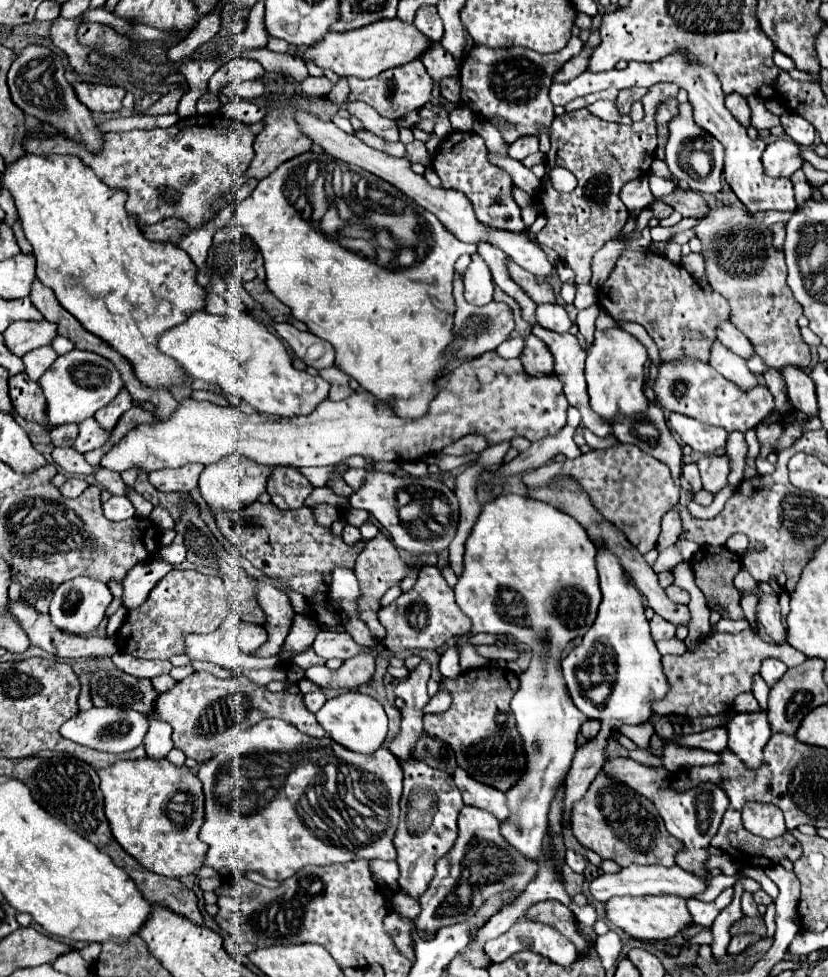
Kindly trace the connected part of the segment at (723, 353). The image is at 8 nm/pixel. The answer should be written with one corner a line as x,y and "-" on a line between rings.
716,342
712,346
712,356
710,356
710,366
716,368
726,380
734,382
738,388
750,390
758,384
758,378
754,372
748,370
746,360
742,360
740,356
732,354
730,350
726,350
720,342

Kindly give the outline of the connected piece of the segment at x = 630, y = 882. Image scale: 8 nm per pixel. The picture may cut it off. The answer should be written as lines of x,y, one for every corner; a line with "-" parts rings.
628,866
624,870
620,870
618,874
600,874
596,880
592,880
590,884
590,892
596,900
606,902
612,896
646,896
646,894
676,894
682,898
690,898
698,892
704,892
708,886
706,880
682,870
680,866

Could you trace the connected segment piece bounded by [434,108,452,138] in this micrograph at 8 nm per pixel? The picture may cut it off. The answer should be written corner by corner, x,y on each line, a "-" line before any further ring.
444,108
440,110
440,122
434,126
434,134
440,138
446,138
452,132
452,126
448,122
448,112
444,112

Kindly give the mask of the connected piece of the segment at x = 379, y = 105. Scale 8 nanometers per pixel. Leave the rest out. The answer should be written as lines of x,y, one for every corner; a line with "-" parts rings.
420,60
390,68
390,70
382,72
374,78
368,78
368,80
350,76
348,82
350,82
350,98
348,98
346,104
342,104
344,108
350,102
360,100
360,102
366,102
368,106
372,106
380,116
390,118
390,120
400,120
404,114
422,108
432,98
432,78
430,78
430,74
426,72
426,68

